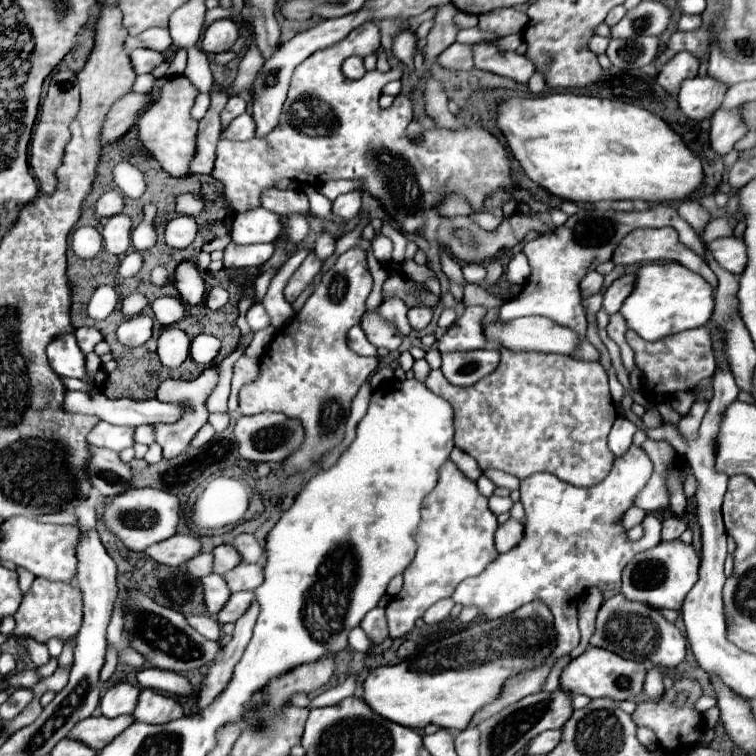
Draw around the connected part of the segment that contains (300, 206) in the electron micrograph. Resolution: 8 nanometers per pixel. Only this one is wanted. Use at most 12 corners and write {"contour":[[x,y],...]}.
{"contour":[[275,187],[261,193],[261,205],[277,215],[307,213],[307,197]]}

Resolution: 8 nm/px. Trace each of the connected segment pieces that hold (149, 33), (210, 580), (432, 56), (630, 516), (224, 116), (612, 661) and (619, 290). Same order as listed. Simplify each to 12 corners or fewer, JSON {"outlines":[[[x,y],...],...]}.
{"outlines":[[[153,27],[139,37],[127,35],[125,49],[147,47],[165,51],[171,45],[169,29]],[[221,575],[201,579],[203,597],[211,615],[231,597]],[[439,5],[427,35],[425,67],[431,69],[459,33],[455,5]],[[631,507],[623,517],[623,527],[629,531],[645,517],[643,509]],[[239,95],[229,97],[221,123],[227,127],[231,119],[245,111],[247,103]],[[589,647],[559,683],[589,699],[637,699],[647,669]],[[623,275],[603,293],[609,315],[621,309],[633,291],[635,275]]]}

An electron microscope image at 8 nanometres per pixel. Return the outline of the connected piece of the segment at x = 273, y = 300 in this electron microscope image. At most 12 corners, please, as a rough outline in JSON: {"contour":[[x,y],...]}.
{"contour":[[307,247],[281,267],[271,279],[263,305],[281,327],[295,315],[283,297],[283,287],[309,253]]}

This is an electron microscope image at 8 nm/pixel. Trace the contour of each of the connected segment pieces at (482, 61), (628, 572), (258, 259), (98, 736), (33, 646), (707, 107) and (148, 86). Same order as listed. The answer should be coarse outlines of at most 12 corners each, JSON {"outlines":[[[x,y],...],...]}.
{"outlines":[[[475,43],[477,69],[527,83],[533,61],[495,43]],[[661,541],[623,569],[623,595],[681,609],[697,581],[691,543]],[[231,241],[227,269],[261,267],[271,257],[271,243],[237,245]],[[131,715],[87,717],[69,737],[95,751],[111,743],[131,723]],[[21,639],[37,667],[49,663],[47,645]],[[709,75],[687,79],[679,107],[693,121],[721,107],[727,87]],[[139,75],[133,83],[133,93],[151,93],[153,75]]]}

